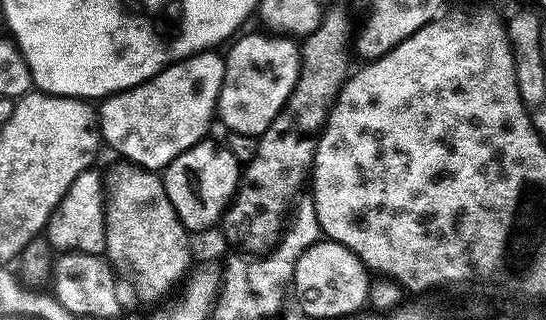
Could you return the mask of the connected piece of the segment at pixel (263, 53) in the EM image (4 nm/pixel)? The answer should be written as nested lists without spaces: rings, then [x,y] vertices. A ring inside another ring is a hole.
[[[258,32],[252,33],[251,36],[239,35],[229,45],[230,53],[225,53],[226,69],[222,89],[218,95],[216,116],[220,124],[222,120],[227,133],[235,132],[257,137],[264,135],[274,119],[283,115],[296,84],[300,63],[299,45],[288,36],[265,35],[261,36]]]

